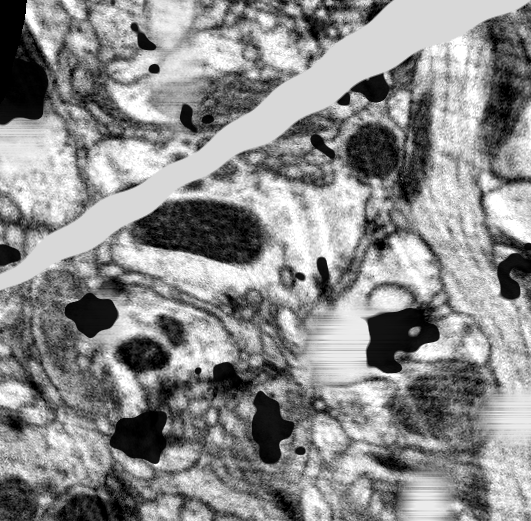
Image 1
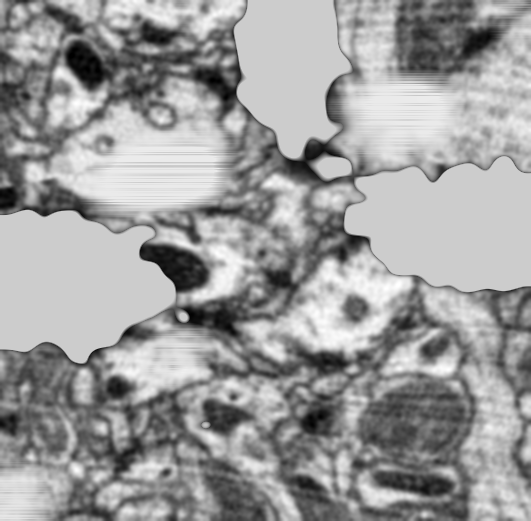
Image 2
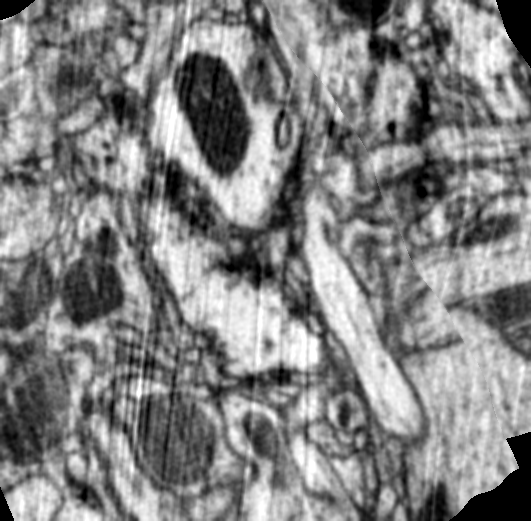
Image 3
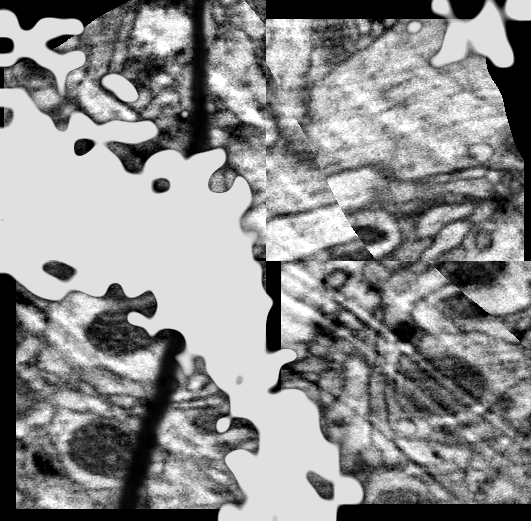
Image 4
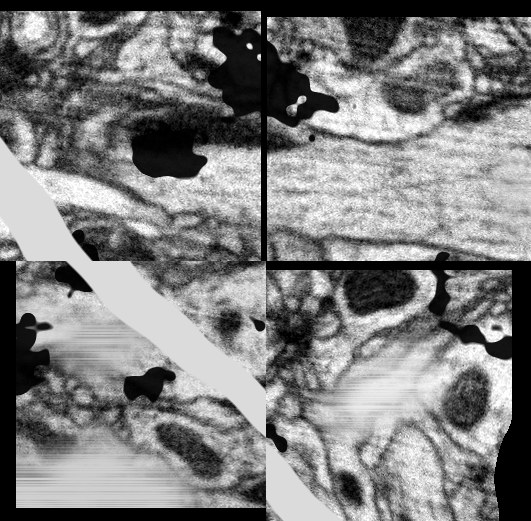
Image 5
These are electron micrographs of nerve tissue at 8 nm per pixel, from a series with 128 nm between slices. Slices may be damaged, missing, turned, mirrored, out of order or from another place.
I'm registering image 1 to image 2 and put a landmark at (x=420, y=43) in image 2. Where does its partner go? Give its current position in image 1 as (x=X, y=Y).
(x=519, y=32)

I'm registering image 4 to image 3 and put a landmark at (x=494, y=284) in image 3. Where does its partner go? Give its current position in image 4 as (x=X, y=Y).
(x=306, y=67)

